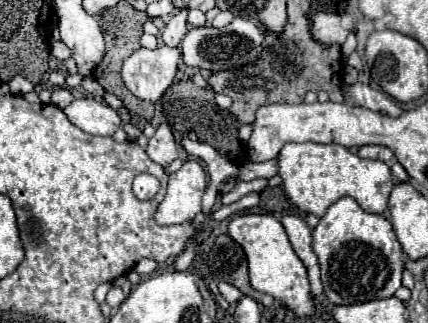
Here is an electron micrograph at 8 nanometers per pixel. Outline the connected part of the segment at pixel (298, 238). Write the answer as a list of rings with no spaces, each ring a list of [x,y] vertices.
[[[286,215],[282,219],[282,225],[290,237],[290,243],[296,251],[296,255],[300,257],[300,261],[306,265],[308,269],[308,279],[312,285],[312,293],[320,295],[322,293],[322,283],[320,283],[320,267],[318,267],[318,257],[312,251],[312,231],[306,225],[304,219],[296,217],[296,215]]]

